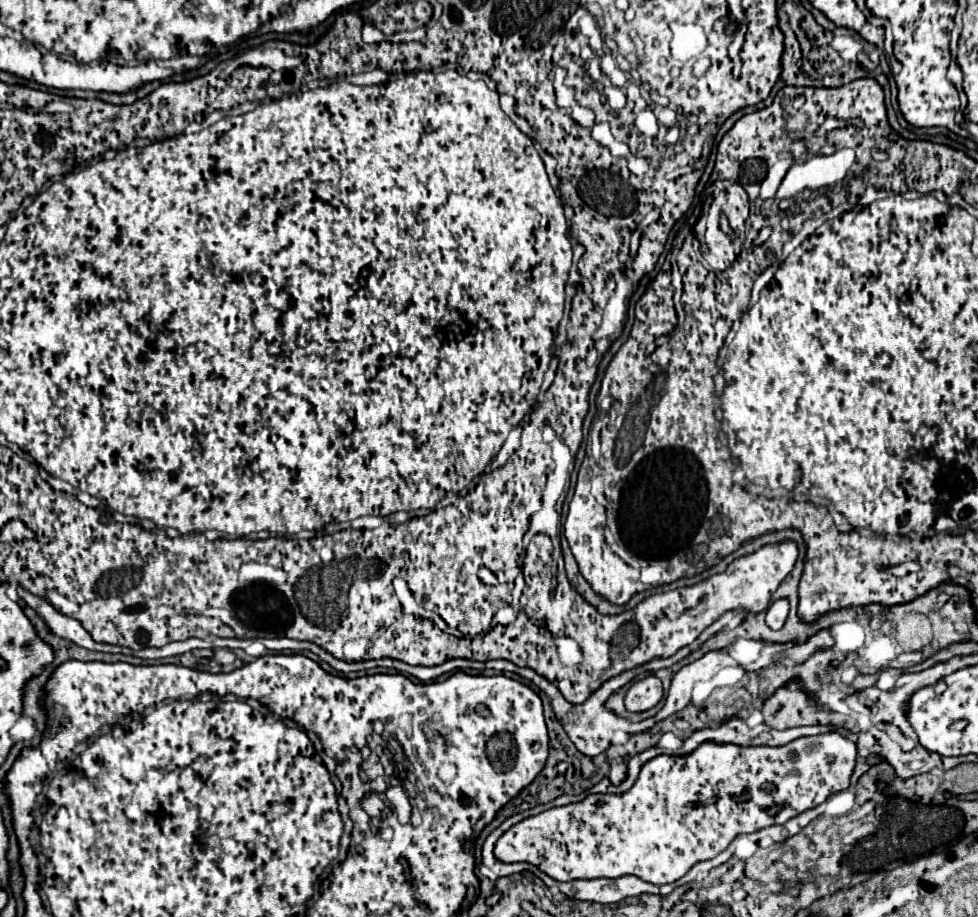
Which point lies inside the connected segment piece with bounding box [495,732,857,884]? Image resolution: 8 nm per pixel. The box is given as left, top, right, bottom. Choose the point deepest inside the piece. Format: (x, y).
(683, 809)

